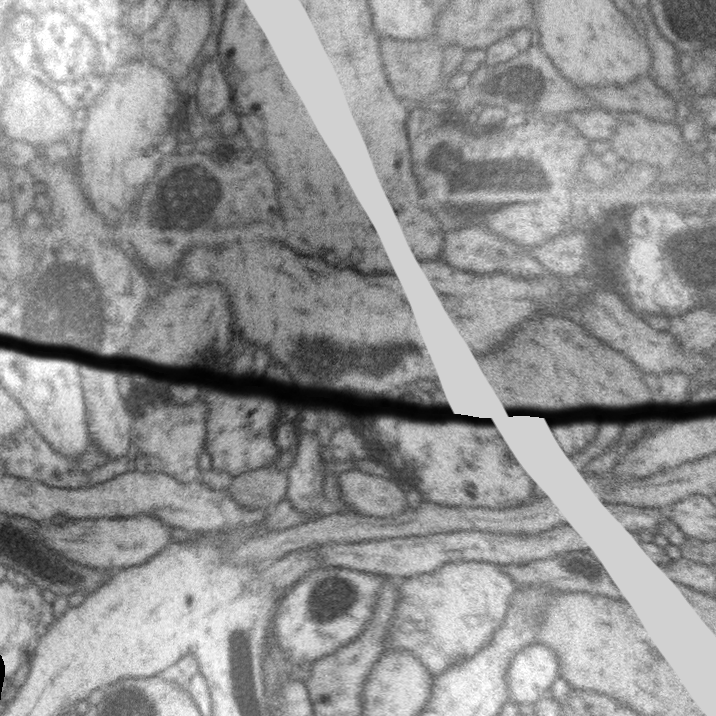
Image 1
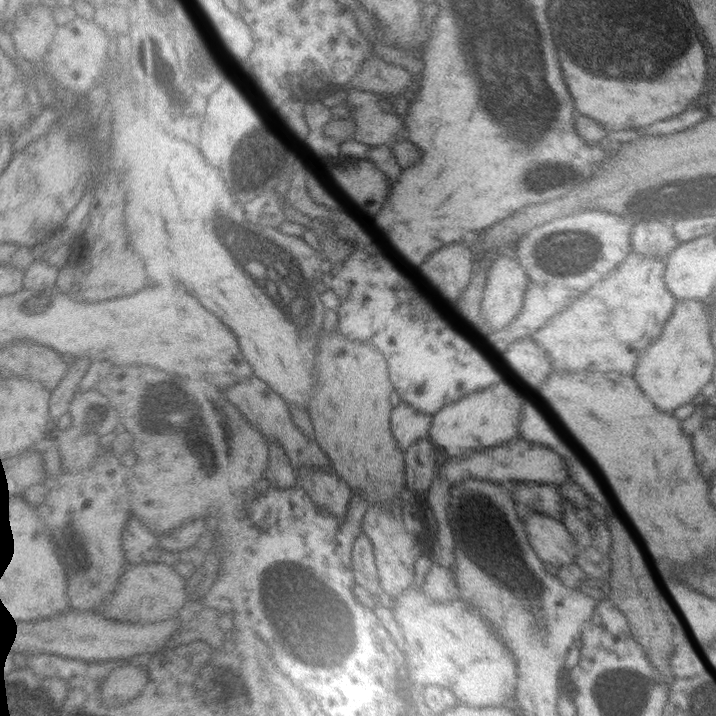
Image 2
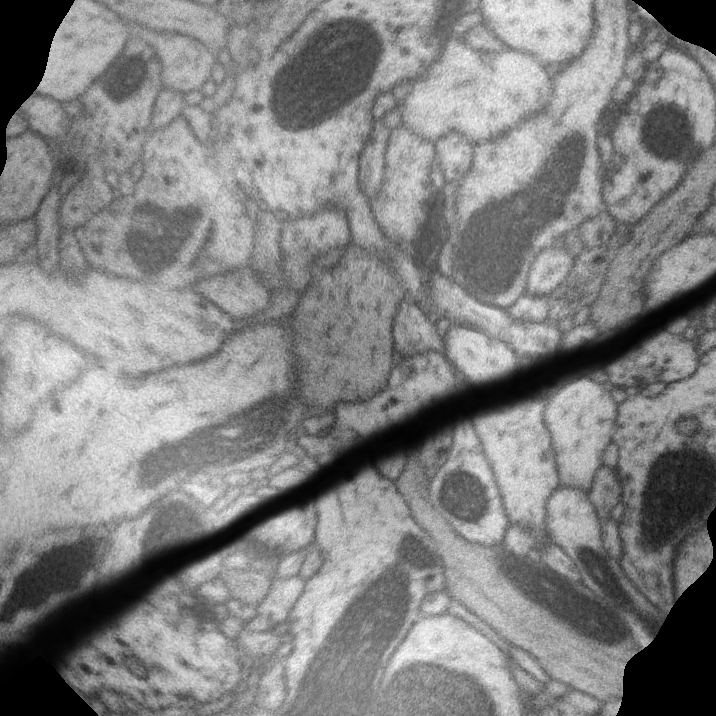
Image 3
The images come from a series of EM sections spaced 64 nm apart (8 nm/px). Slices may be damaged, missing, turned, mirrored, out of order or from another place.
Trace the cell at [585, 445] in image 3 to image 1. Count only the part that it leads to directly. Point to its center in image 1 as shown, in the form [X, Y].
[532, 671]

